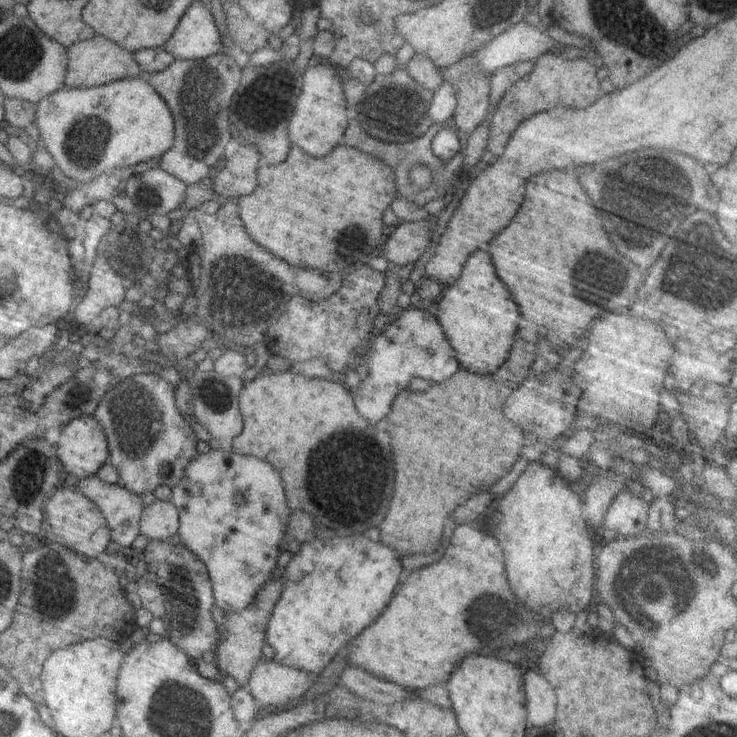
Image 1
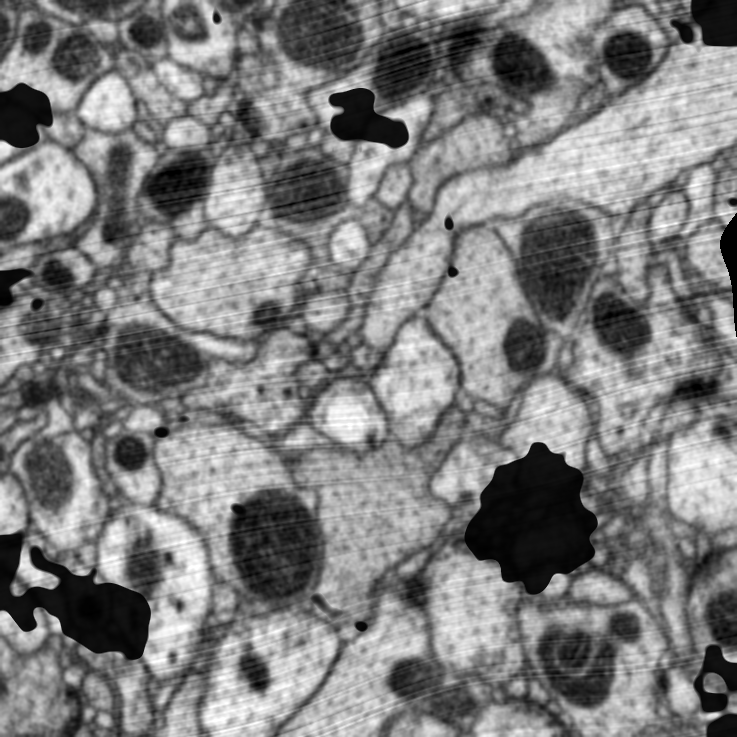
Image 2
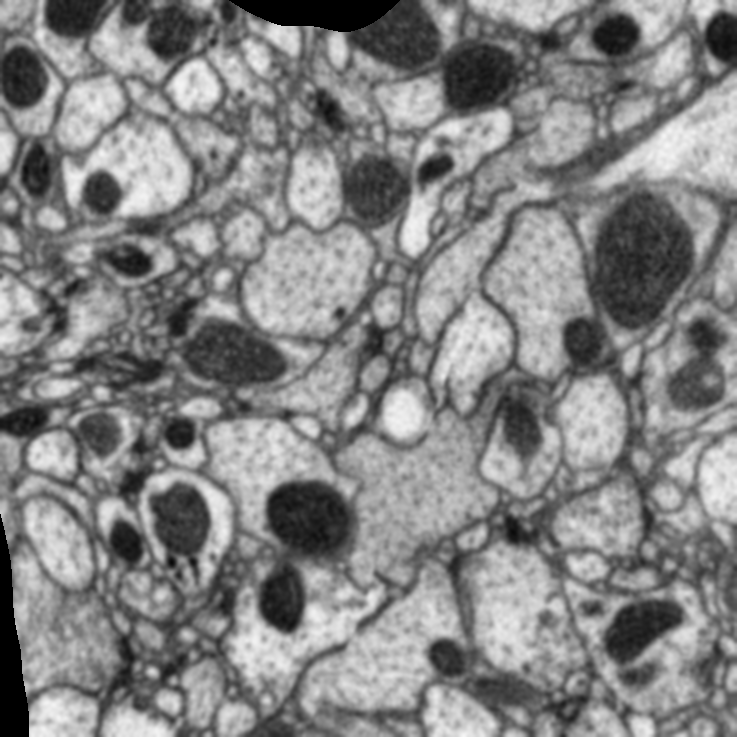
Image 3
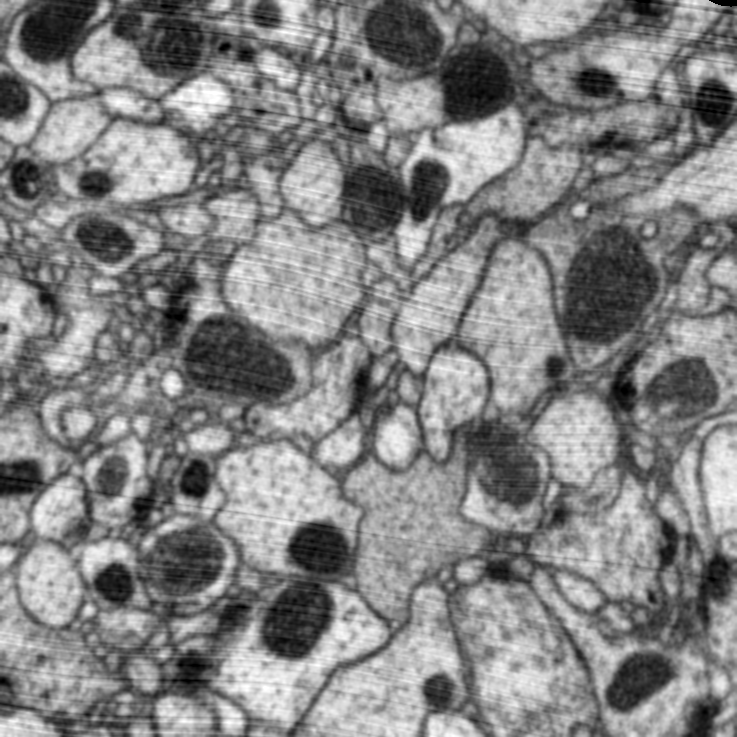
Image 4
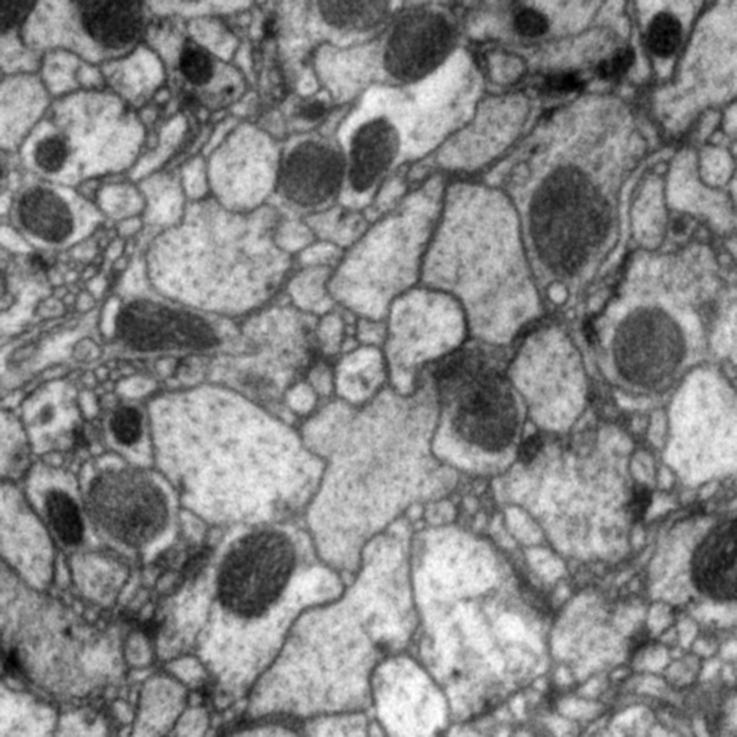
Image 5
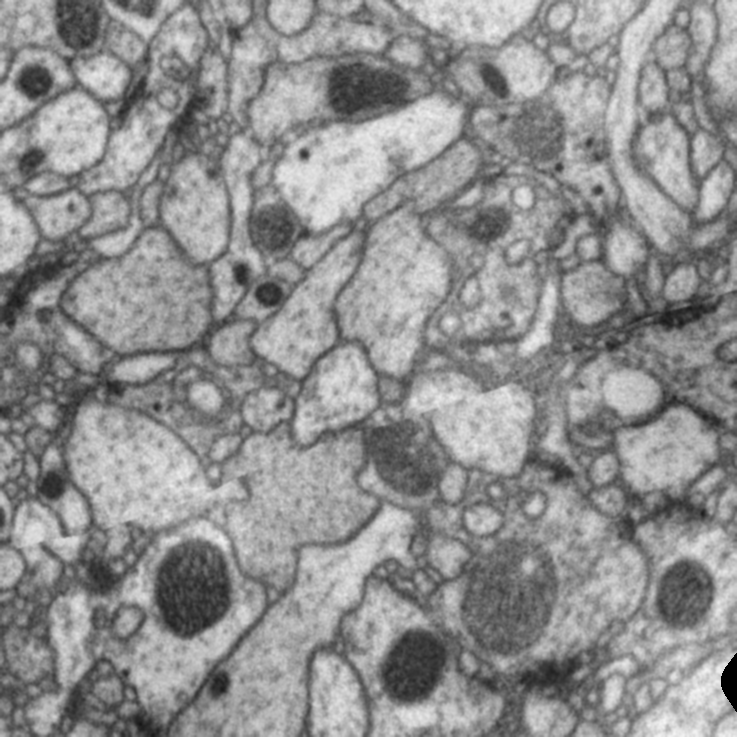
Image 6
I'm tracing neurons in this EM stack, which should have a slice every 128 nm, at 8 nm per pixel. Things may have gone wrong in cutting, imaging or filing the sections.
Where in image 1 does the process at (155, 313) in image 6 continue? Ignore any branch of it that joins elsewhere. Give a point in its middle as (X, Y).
(326, 214)

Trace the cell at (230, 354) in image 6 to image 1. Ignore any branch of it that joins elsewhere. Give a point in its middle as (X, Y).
(408, 243)

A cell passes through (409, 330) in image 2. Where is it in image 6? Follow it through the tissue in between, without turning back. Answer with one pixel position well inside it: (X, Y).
(340, 388)

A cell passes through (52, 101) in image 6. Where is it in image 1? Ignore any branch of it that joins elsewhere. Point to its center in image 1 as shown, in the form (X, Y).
(87, 131)

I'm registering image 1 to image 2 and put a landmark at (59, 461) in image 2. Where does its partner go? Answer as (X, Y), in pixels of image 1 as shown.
(142, 407)

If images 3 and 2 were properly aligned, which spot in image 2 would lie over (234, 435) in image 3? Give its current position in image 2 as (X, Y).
(177, 450)

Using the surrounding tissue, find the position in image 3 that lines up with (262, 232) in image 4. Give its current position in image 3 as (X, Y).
(262, 251)

